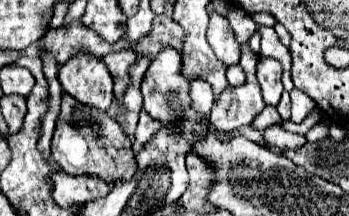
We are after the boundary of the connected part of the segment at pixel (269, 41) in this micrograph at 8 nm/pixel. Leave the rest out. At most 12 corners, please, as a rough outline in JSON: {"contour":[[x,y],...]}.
{"contour":[[259,27],[259,53],[283,65],[283,85],[291,91],[292,57],[273,27]]}

